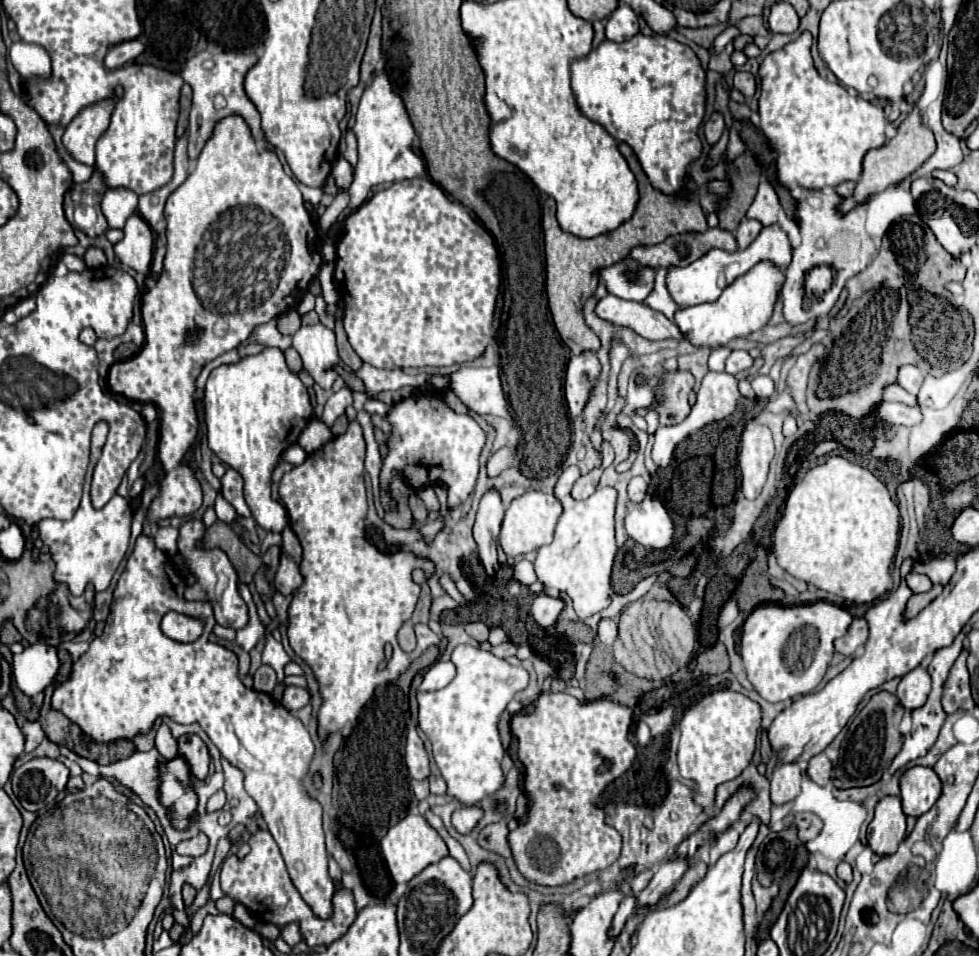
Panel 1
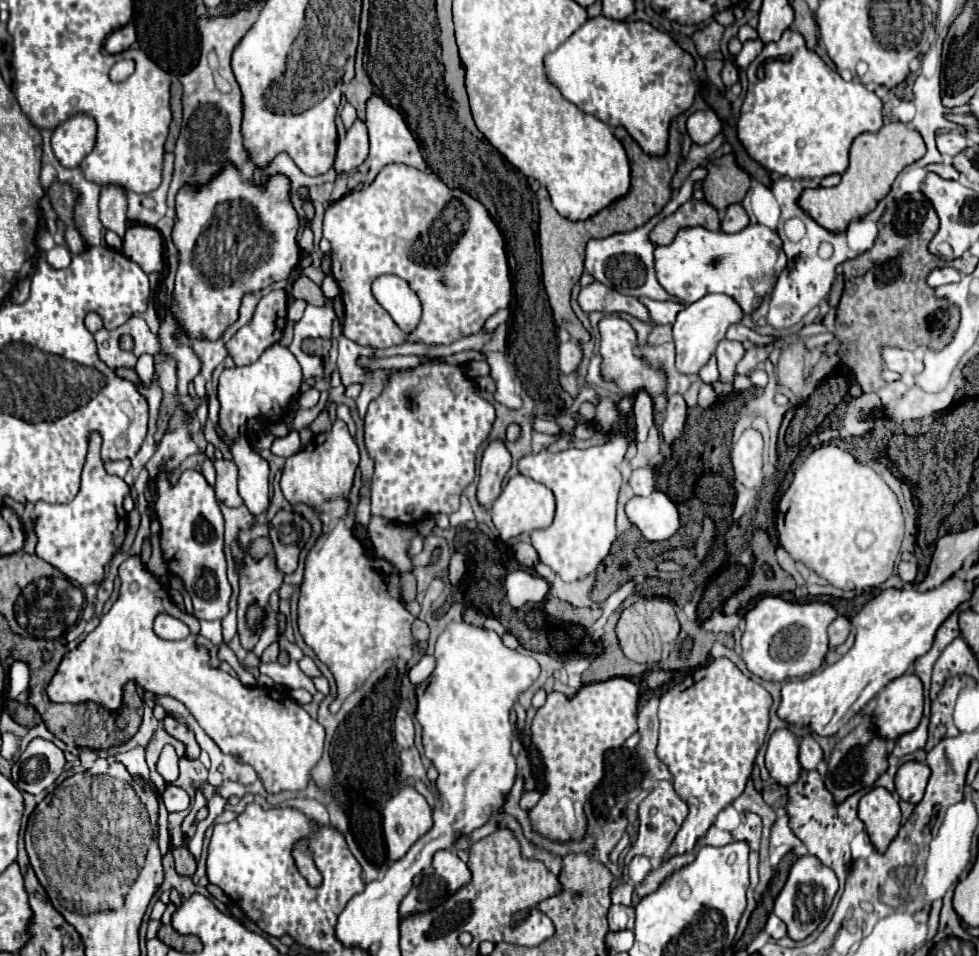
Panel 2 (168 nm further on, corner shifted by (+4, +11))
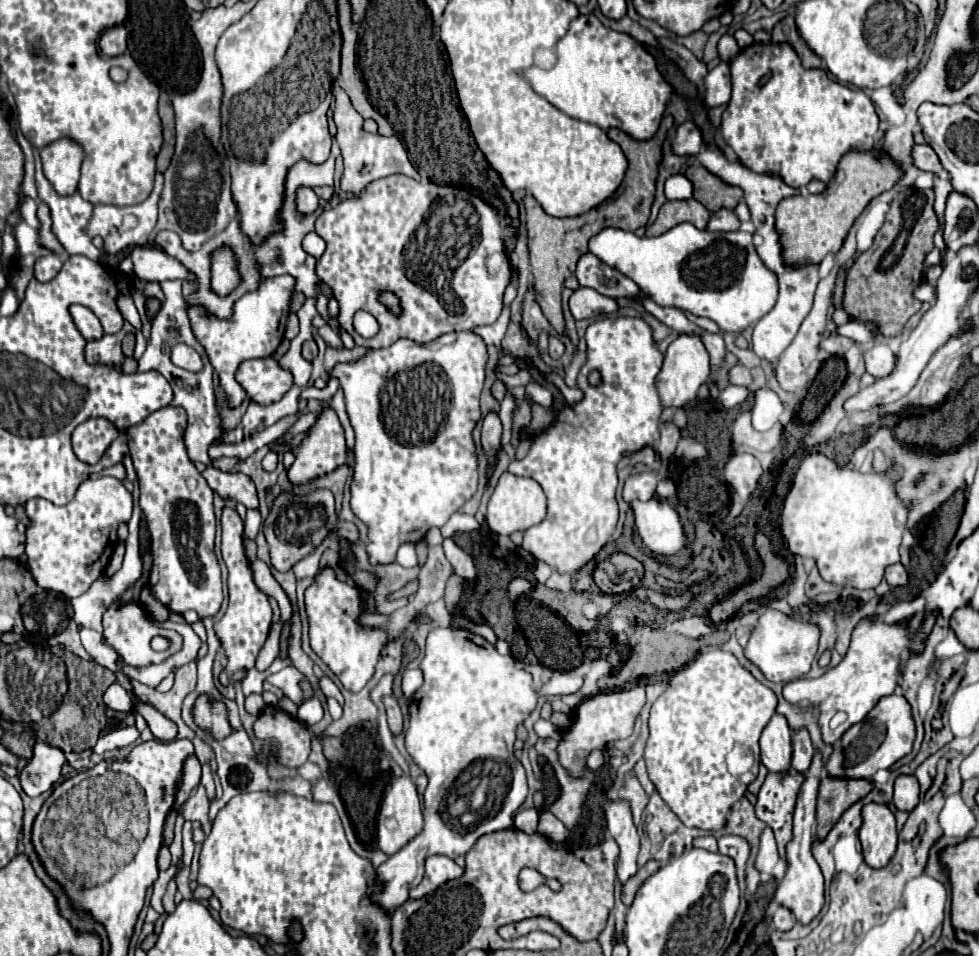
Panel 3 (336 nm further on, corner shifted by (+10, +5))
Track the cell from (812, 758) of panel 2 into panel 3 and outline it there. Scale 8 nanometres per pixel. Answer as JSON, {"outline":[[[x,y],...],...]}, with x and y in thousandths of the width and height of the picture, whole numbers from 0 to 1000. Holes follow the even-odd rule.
{"outline":[[[817,763],[809,769],[809,804],[823,809],[831,792],[831,781],[823,763]]]}

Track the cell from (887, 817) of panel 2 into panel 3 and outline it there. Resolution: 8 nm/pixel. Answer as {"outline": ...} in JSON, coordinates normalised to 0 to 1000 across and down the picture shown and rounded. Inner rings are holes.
{"outline":[[[885,840],[880,844],[880,865],[878,880],[883,901],[893,907],[905,907],[915,890],[917,869],[913,850],[899,840]]]}

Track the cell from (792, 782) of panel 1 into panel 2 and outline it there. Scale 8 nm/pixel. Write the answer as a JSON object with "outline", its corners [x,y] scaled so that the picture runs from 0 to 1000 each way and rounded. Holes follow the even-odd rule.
{"outline":[[[793,763],[784,775],[782,804],[797,821],[809,821],[817,811],[815,775],[807,763]]]}

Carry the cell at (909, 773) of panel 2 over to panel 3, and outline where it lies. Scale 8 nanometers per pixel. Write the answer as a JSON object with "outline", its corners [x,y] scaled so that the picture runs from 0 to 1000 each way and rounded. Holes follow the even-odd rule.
{"outline":[[[919,811],[913,817],[913,842],[919,848],[932,848],[938,842],[938,815],[934,811]]]}

